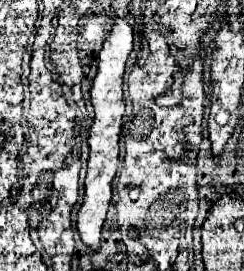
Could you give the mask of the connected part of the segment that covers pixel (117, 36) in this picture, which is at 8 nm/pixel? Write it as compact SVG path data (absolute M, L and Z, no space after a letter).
M117 18L115 28L107 34L103 50L99 52L99 66L97 66L97 76L91 86L91 104L95 110L93 124L89 128L89 162L87 162L87 176L85 176L85 198L81 204L81 210L77 214L77 230L81 234L81 240L85 242L87 248L93 252L99 250L101 244L101 228L105 222L105 214L109 208L111 200L111 180L117 170L119 162L119 134L121 134L121 118L125 114L125 102L123 102L123 70L125 62L133 50L133 30L131 26L123 20Z

